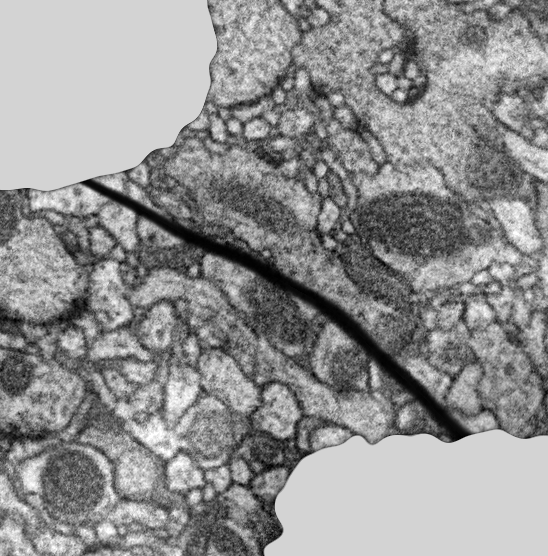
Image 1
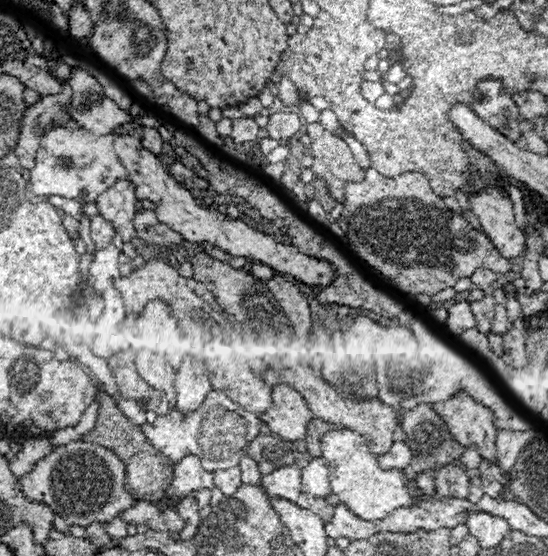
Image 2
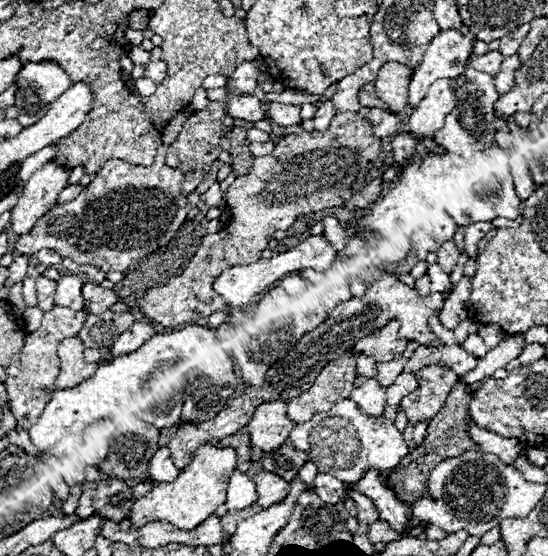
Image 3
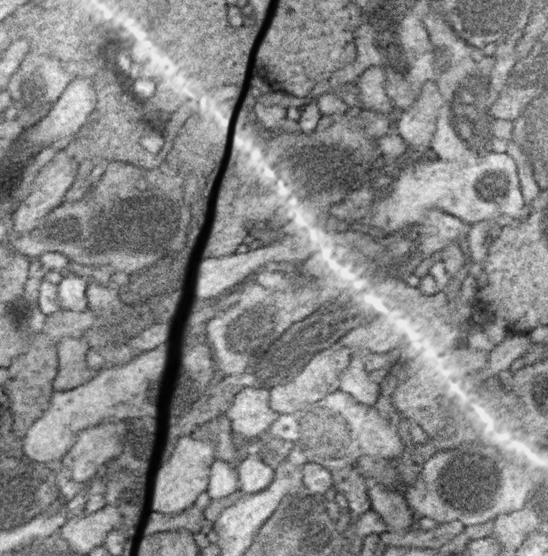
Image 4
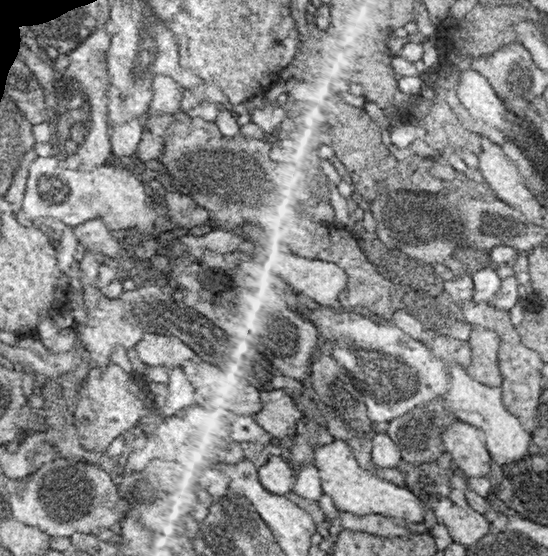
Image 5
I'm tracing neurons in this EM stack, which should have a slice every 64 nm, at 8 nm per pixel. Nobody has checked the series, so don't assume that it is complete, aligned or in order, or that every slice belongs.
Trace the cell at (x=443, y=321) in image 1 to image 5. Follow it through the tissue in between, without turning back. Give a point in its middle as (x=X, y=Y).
(x=461, y=289)

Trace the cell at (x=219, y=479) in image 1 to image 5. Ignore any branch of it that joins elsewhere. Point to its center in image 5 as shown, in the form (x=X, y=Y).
(x=213, y=481)

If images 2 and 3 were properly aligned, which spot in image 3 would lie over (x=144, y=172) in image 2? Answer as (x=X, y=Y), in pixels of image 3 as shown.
(x=413, y=188)

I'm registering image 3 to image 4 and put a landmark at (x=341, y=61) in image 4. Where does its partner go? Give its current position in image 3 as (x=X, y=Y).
(x=357, y=59)

